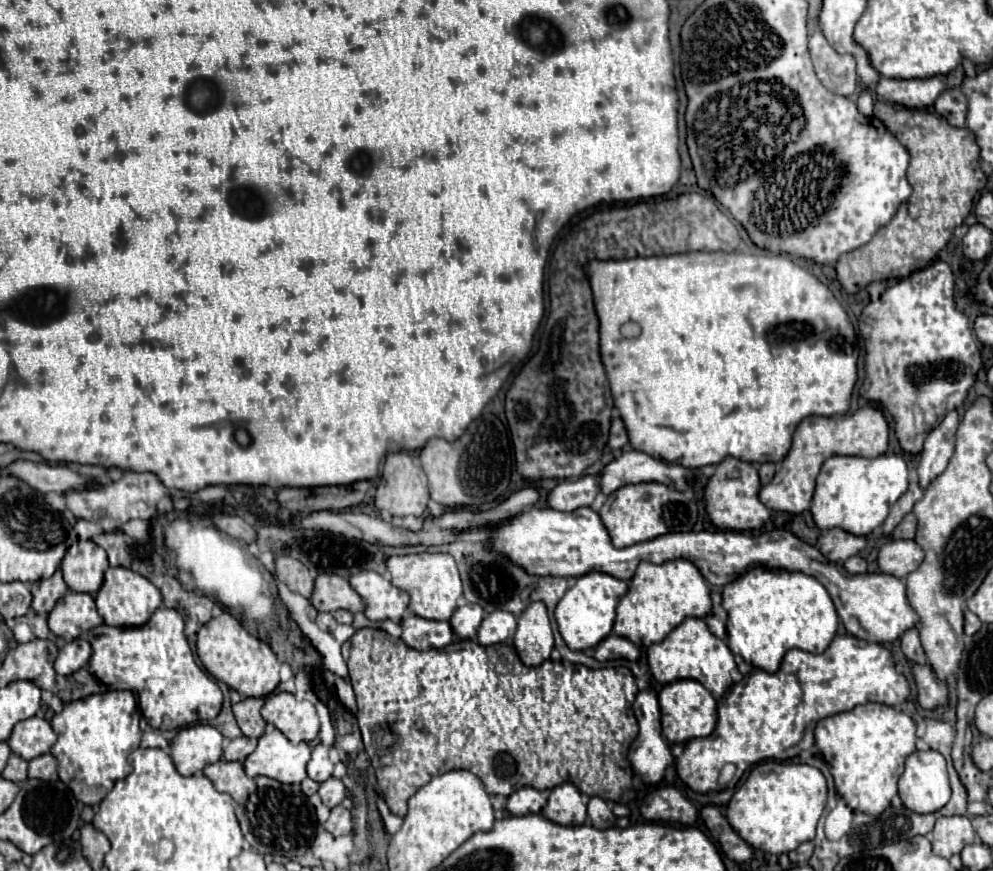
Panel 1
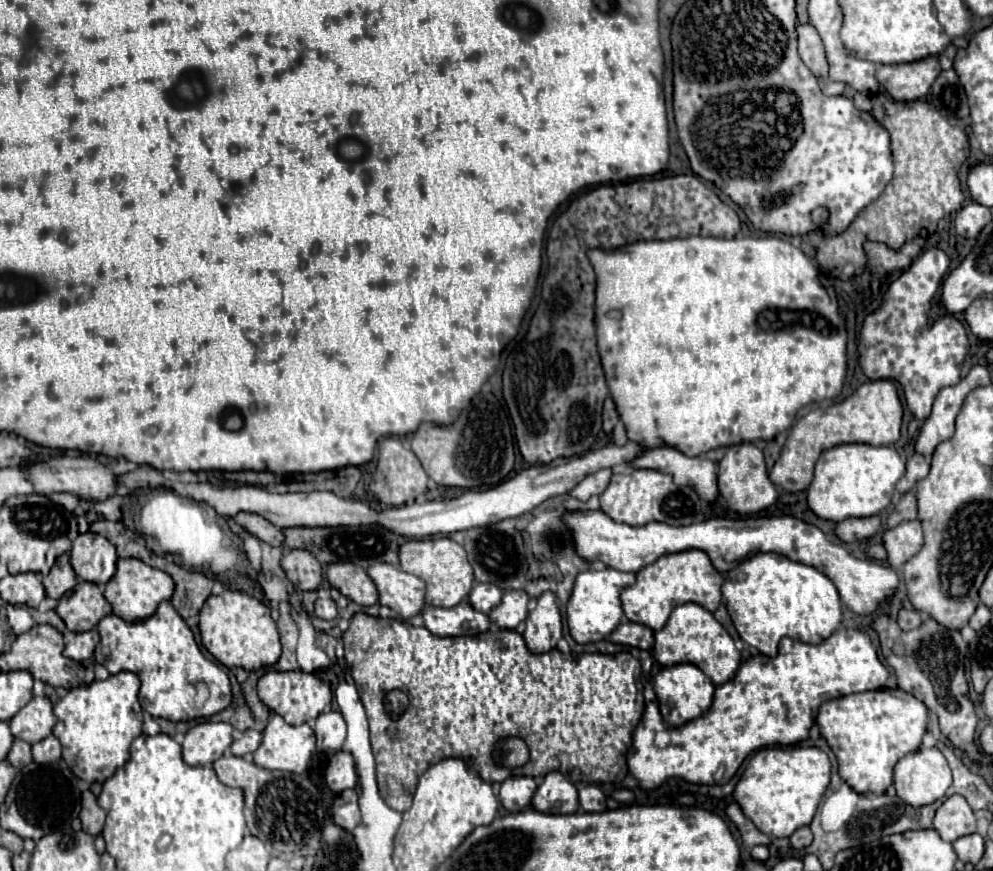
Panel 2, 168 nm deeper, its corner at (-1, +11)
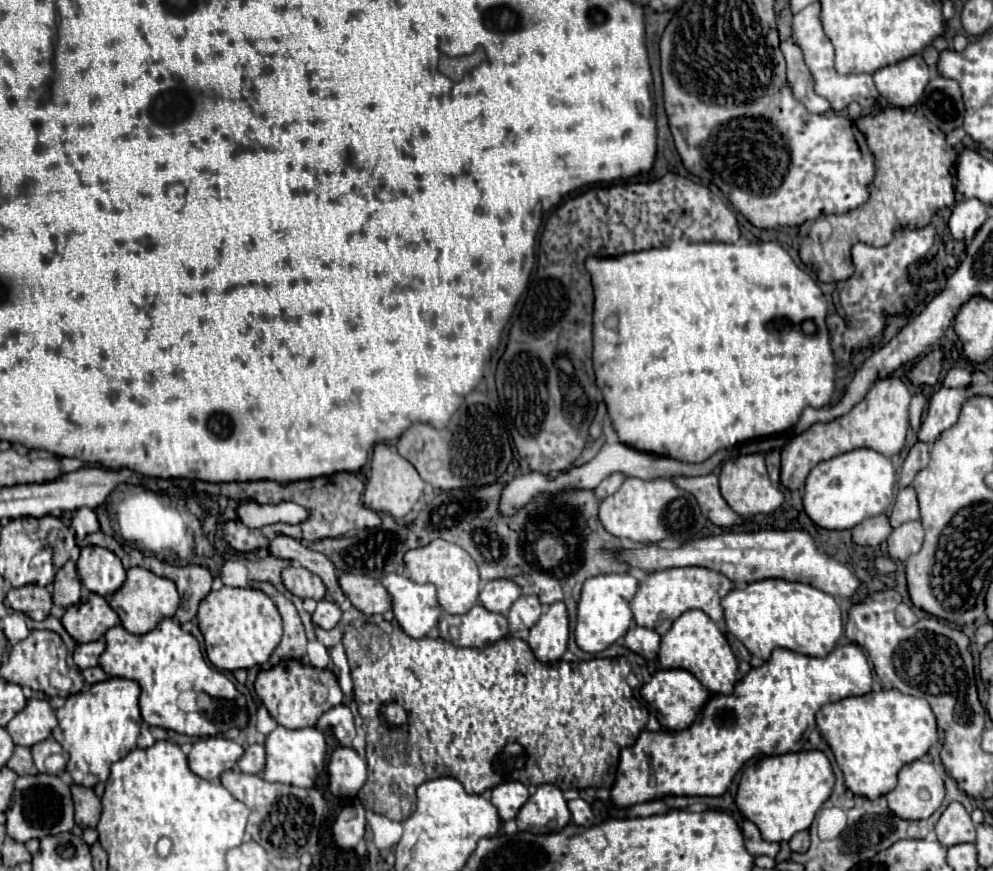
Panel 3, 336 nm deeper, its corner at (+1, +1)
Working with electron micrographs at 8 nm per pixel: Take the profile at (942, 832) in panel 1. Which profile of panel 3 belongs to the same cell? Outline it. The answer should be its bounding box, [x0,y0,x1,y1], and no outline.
[935,802,975,848]

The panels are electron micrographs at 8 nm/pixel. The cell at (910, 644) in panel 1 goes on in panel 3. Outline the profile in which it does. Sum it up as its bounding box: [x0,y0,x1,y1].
[895,604,917,626]

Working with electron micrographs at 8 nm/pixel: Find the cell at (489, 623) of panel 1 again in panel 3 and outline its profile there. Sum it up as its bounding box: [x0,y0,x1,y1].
[507,596,543,634]

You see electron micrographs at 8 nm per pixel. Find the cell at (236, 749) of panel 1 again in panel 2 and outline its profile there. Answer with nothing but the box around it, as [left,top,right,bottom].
[231,730,263,756]

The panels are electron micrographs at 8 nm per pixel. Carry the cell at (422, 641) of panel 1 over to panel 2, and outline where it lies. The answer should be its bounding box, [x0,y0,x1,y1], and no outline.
[423,600,491,636]

